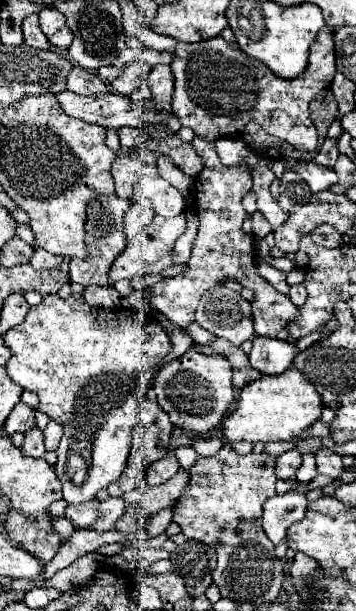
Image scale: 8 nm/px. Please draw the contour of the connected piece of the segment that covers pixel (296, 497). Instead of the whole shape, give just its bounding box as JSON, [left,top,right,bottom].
[262,483,310,545]

